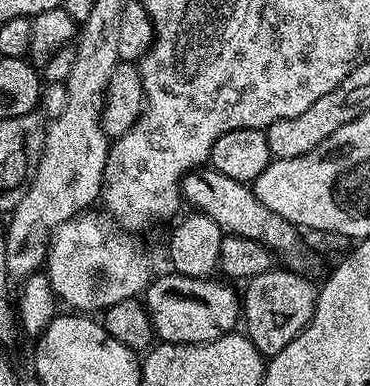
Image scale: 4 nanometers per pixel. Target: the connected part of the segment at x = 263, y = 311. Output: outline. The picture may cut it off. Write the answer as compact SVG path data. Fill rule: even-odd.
M274 267L266 273L250 277L244 286L243 329L262 357L268 359L279 355L279 351L283 351L291 339L295 339L308 327L317 306L319 289L307 278L288 267Z

